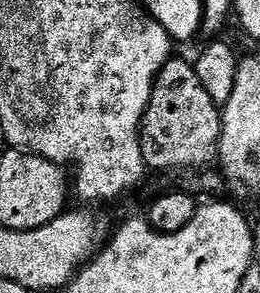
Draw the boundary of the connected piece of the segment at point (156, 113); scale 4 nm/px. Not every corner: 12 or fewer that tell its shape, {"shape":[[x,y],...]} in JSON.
{"shape":[[163,65],[139,155],[157,171],[216,160],[221,107],[196,66]]}

